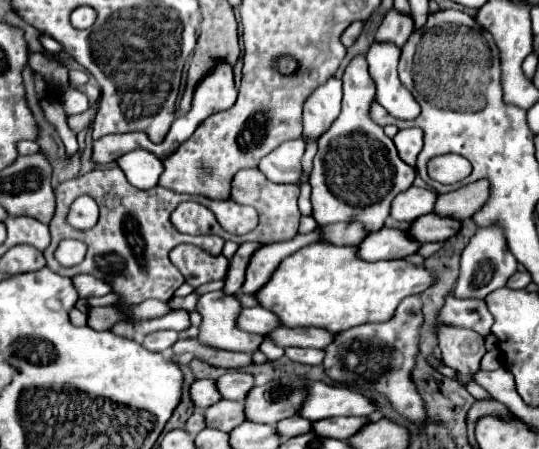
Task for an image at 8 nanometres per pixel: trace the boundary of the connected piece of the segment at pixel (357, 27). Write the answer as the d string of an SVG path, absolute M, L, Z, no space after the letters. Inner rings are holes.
M353 22L353 24L343 32L343 44L345 44L347 48L357 40L357 36L359 36L361 30L363 30L363 26L365 26L365 22Z

